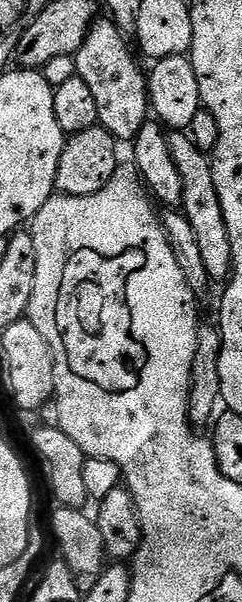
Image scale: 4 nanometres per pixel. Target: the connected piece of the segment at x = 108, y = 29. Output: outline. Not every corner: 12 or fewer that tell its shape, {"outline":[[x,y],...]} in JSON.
{"outline":[[112,19],[76,54],[100,127],[132,142],[151,116],[146,73]]}

